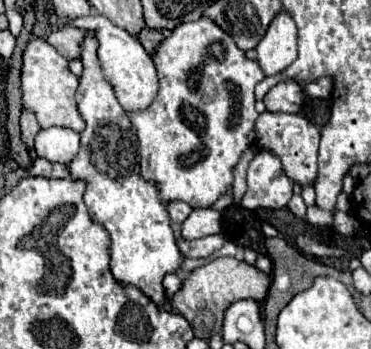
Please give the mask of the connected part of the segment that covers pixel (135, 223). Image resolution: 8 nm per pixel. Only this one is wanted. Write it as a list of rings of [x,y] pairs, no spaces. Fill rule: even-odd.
[[[84,34],[80,56],[84,70],[76,100],[86,128],[82,132],[82,148],[70,162],[70,172],[74,180],[82,178],[88,182],[84,202],[92,220],[102,224],[110,234],[110,270],[114,278],[136,286],[162,308],[168,302],[162,280],[166,274],[180,270],[182,252],[176,244],[166,206],[158,198],[156,184],[140,176],[136,130],[120,106],[114,88],[106,82],[96,52],[98,40],[94,34]]]

